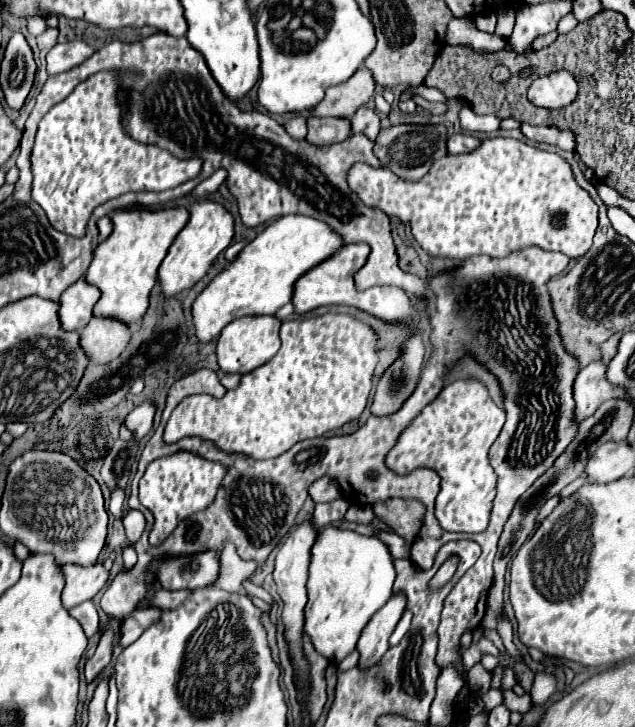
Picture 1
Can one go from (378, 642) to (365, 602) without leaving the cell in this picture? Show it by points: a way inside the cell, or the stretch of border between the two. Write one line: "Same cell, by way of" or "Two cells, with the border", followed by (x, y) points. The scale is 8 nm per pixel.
Two cells, with the border (355, 650), (358, 639), (362, 634), (362, 629), (383, 608), (388, 599), (392, 597), (393, 592)

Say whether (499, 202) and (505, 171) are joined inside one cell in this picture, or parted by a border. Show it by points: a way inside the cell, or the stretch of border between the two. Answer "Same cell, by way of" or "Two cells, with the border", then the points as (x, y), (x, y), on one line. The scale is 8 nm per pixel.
Same cell, by way of (497, 187)

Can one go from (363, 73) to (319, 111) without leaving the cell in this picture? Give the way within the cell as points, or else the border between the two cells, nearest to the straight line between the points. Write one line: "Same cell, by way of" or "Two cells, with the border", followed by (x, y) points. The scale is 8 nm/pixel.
Same cell, by way of (332, 111)

